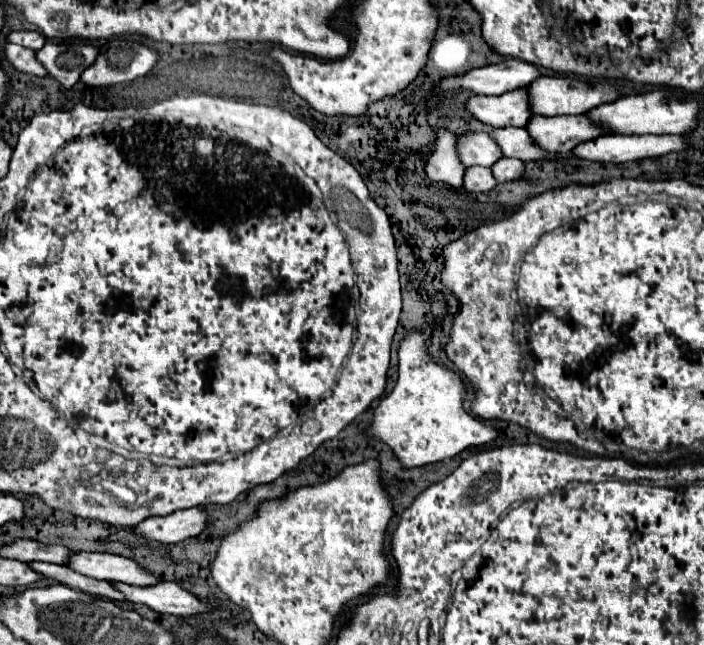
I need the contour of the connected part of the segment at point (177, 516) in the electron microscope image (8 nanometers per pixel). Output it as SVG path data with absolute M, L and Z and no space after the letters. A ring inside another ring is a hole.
M200 508L178 510L168 516L152 516L144 518L140 524L132 528L132 532L140 538L156 540L162 544L176 544L186 538L198 536L206 524L208 516Z

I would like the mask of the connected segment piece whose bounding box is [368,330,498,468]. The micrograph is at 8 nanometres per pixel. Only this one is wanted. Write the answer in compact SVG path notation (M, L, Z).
M418 330L402 340L398 352L400 370L396 386L378 404L376 416L368 430L370 436L376 436L382 442L386 442L406 468L452 458L460 454L464 448L492 442L498 436L498 432L492 426L482 424L474 420L474 416L464 412L462 408L464 386L452 370L428 358L426 354L428 338L430 330L426 332Z

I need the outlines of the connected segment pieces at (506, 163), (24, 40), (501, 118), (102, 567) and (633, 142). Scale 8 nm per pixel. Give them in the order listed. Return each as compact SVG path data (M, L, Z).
M500 158L500 160L496 160L496 164L492 164L490 170L498 182L508 182L508 180L516 180L524 174L524 162L516 160L516 158Z
M26 30L26 32L10 32L6 36L8 42L12 44L20 44L24 48L30 48L30 50L40 50L46 42L46 38L40 34L40 32L34 32L34 30Z
M522 90L504 92L500 96L470 96L466 102L466 112L492 128L526 126L532 116L528 96Z
M72 552L72 560L66 564L74 572L84 576L92 576L98 580L114 580L134 586L152 586L160 582L154 574L140 568L134 560L116 556L116 554L100 554L100 552Z
M604 134L596 140L578 144L572 154L576 158L598 160L598 162L630 162L640 158L654 158L668 152L678 152L684 148L682 136L624 136L624 134Z

